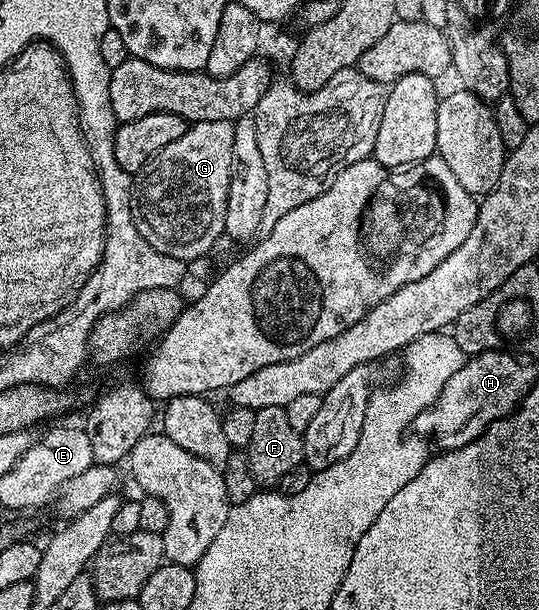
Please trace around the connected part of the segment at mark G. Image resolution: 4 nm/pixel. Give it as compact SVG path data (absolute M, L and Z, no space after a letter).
M227 120L219 122L190 123L183 138L175 138L171 146L159 150L141 171L136 173L133 182L133 217L135 226L159 254L179 258L186 262L205 256L213 248L217 239L225 236L225 219L227 218L227 194L233 177L233 143L235 130Z

